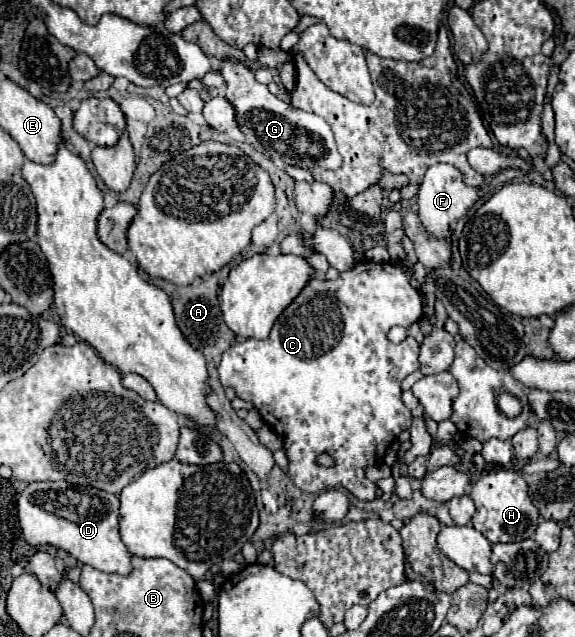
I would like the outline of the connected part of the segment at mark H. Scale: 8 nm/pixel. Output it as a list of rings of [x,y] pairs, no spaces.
[[[513,469],[487,471],[481,475],[477,483],[473,483],[469,495],[477,507],[471,523],[491,543],[511,543],[511,541],[523,541],[523,539],[533,537],[537,529],[539,513],[529,499],[525,479],[517,471]]]

